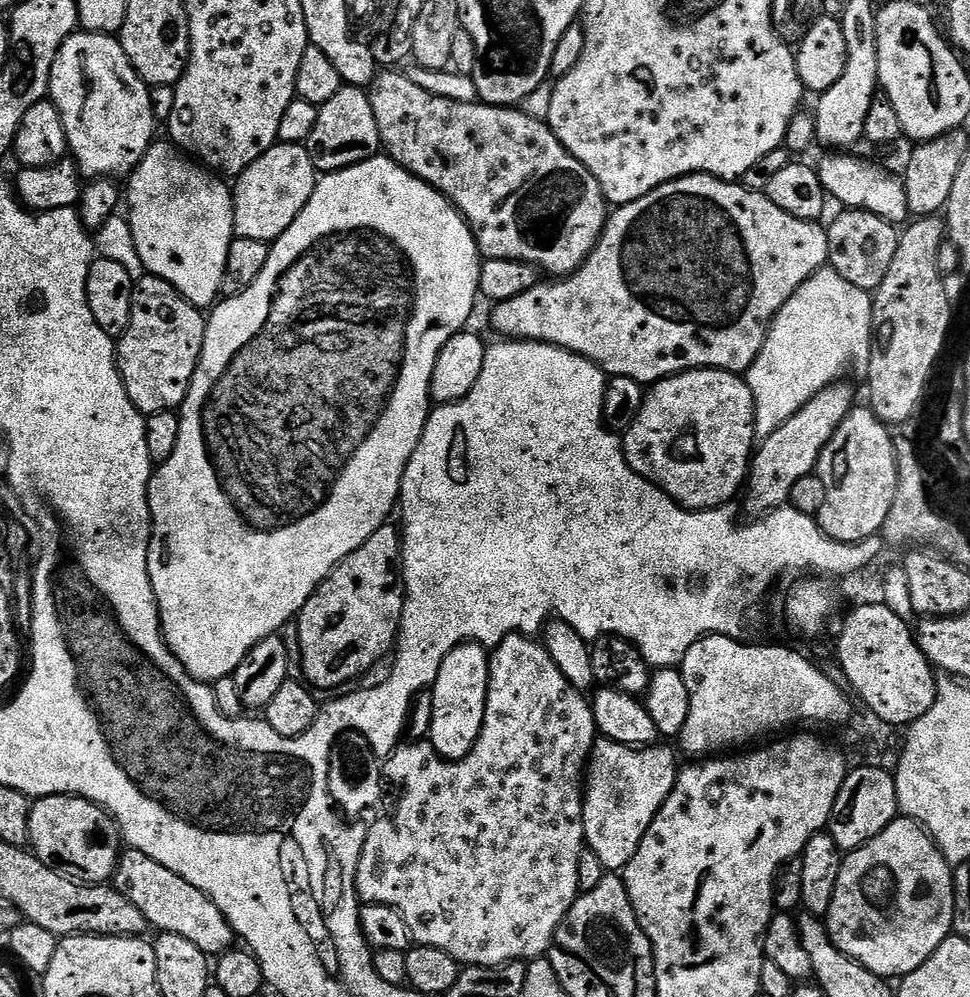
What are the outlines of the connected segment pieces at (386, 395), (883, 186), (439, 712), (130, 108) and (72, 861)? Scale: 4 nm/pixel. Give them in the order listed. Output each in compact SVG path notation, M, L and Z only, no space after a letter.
M381 154L372 156L361 164L321 175L317 179L314 194L302 210L302 214L298 214L298 218L294 218L292 225L269 247L266 266L262 266L262 274L254 278L254 282L241 296L221 299L211 309L204 325L204 345L200 361L196 367L192 385L188 388L188 396L178 409L180 417L178 446L174 446L174 454L171 458L153 471L152 481L148 483L148 505L152 511L152 536L148 539L148 573L156 595L156 609L160 612L160 630L164 633L164 641L168 643L169 650L176 655L178 662L196 680L215 682L224 676L232 676L242 662L242 658L246 658L246 654L250 654L250 650L258 646L258 642L262 642L267 636L277 635L281 631L279 628L291 616L293 619L299 613L304 603L315 594L316 587L331 574L332 569L339 566L351 552L358 550L358 546L362 546L362 542L366 542L366 538L370 538L370 534L374 534L374 530L378 530L389 519L388 515L391 514L392 507L397 507L400 499L400 483L404 477L404 471L414 450L420 444L422 430L428 421L430 382L434 374L434 362L438 362L438 354L442 346L446 346L446 342L452 335L465 331L467 324L464 323L471 318L472 311L476 308L476 300L478 301L480 296L481 263L480 249L477 248L476 240L472 237L472 229L468 227L467 220L461 216L459 210L437 188L431 188L425 180L419 180L417 176L407 172L403 166L394 163L391 156Z
M856 154L833 155L836 157L826 161L824 168L822 167L824 187L830 193L831 199L833 196L838 203L844 204L840 206L845 209L869 212L897 226L903 225L910 216L903 179L899 175L891 176L886 169L852 155Z
M475 642L454 646L450 654L442 658L438 678L430 689L432 721L427 739L443 760L466 758L466 754L470 754L470 750L478 742L488 701L489 659L489 649Z
M77 30L64 41L64 45L58 50L58 54L54 58L54 66L50 70L50 82L48 83L48 96L51 103L55 104L60 121L64 127L64 137L68 143L68 152L77 168L80 169L80 175L84 178L123 178L131 177L135 168L140 165L142 158L146 154L146 150L154 143L156 129L158 123L151 110L151 94L149 85L132 69L132 63L129 62L128 56L124 52L119 39L116 36L104 36L101 32L86 32Z
M42 796L29 807L28 844L31 851L55 872L75 880L78 884L108 884L115 877L116 863L120 860L122 837L116 821L99 804L80 796Z

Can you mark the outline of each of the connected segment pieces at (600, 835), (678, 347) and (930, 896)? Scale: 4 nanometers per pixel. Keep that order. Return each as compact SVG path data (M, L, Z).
M603 738L597 739L596 743L592 745L592 754L586 765L584 838L590 851L598 854L605 870L623 870L630 862L630 858L634 858L646 830L650 830L650 822L654 822L654 818L666 802L670 790L674 790L678 771L677 753L660 747L631 748Z
M703 174L683 176L658 186L653 192L634 202L619 205L609 215L600 241L579 270L571 276L548 282L552 284L538 282L530 290L518 294L518 298L503 300L501 304L495 305L491 309L492 328L500 338L539 340L546 344L556 344L567 352L593 360L609 377L634 378L641 386L651 386L657 380L666 380L669 376L678 376L682 372L697 368L717 368L723 372L744 374L762 350L772 317L778 314L778 310L791 298L794 290L798 290L798 286L806 282L806 278L810 278L818 269L828 264L828 234L823 227L819 228L820 226L810 220L794 218L794 214L786 214L786 210L778 210L778 206L770 202L767 194L749 192L743 183L719 180L716 176Z
M897 818L882 830L869 844L863 844L855 852L843 857L838 874L838 886L834 890L832 905L826 917L828 933L851 960L857 960L875 976L903 978L922 966L942 946L942 942L953 935L954 882L953 865L940 853L928 831L916 820Z

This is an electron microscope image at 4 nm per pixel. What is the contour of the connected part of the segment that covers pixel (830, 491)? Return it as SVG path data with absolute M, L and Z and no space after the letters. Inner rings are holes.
M856 406L836 427L830 442L822 450L818 474L825 487L825 498L818 513L818 523L830 538L859 544L883 529L900 477L896 465L896 440L888 432L891 432L889 425L882 423L871 408Z

